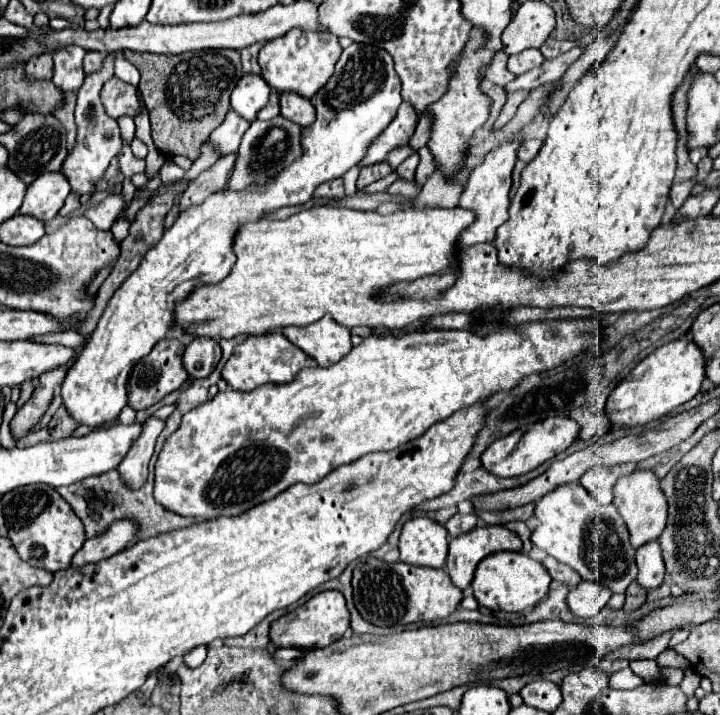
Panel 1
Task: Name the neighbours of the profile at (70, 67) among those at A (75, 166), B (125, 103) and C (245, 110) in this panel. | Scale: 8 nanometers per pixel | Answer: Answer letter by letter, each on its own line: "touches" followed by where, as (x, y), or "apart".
A: touches (82, 82)
B: apart
C: apart

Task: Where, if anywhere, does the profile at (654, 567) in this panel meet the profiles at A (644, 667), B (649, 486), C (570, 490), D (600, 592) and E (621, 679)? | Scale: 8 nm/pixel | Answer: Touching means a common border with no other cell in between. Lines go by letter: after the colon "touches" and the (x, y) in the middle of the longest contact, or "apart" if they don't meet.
A: apart
B: touches (645, 543)
C: touches (635, 564)
D: apart
E: apart

